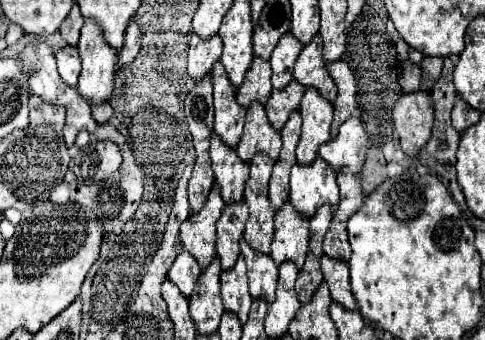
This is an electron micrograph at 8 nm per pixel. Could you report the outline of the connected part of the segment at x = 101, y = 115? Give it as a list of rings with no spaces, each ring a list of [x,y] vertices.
[[[103,103],[103,105],[99,105],[99,107],[93,107],[91,113],[93,113],[95,121],[97,121],[99,125],[103,125],[103,123],[107,123],[107,121],[113,117],[113,107],[111,107],[109,103]]]

